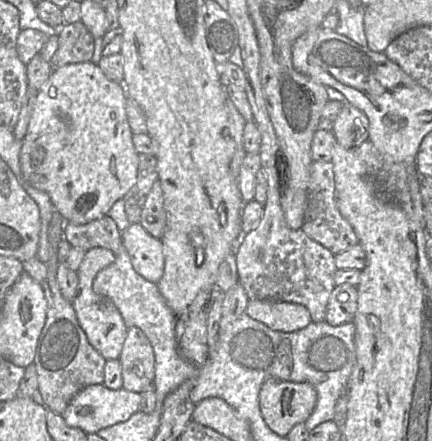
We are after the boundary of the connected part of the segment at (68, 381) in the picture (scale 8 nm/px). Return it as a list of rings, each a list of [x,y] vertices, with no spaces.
[[[53,208],[48,226],[49,260],[45,263],[47,277],[42,286],[47,300],[46,321],[36,348],[34,364],[38,375],[38,390],[42,394],[44,406],[62,415],[73,397],[83,388],[103,384],[105,358],[89,343],[86,334],[80,327],[71,302],[61,294],[57,284],[58,249],[63,235],[65,220]]]

